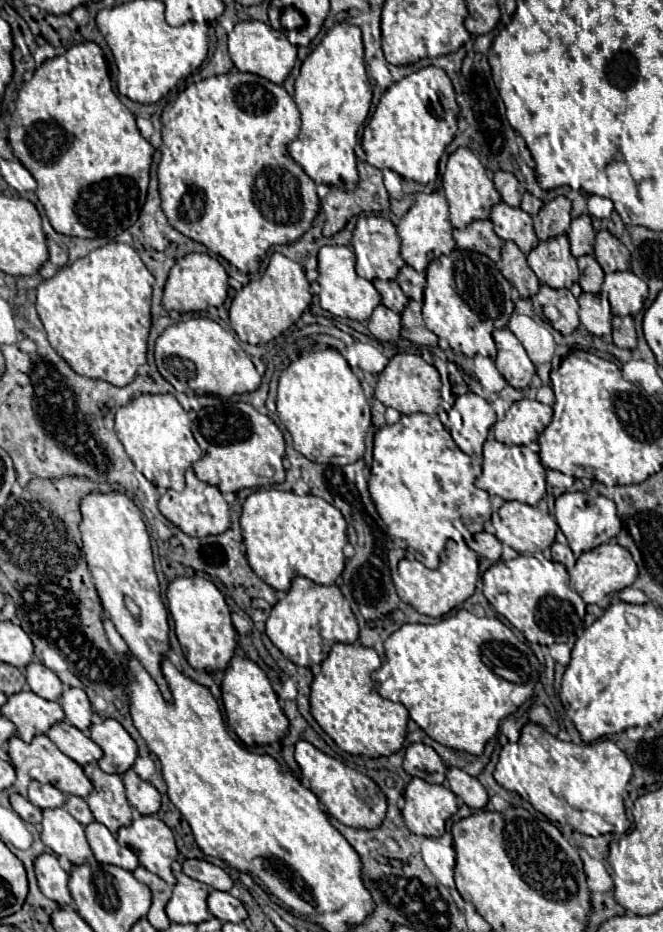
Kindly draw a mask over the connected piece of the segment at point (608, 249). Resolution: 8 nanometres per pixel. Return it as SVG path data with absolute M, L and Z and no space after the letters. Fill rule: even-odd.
M598 231L596 233L596 245L594 245L594 255L600 267L606 273L614 271L626 271L630 269L630 253L624 247L620 239L616 239L608 231Z

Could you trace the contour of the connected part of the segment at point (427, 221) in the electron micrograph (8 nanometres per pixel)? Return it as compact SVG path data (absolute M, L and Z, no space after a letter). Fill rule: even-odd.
M418 193L412 209L400 219L398 235L402 239L402 257L416 271L424 273L428 263L440 255L450 255L454 251L452 223L448 217L448 201L442 193Z

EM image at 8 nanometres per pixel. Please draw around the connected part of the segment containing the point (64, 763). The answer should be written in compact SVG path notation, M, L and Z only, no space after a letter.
M36 735L30 743L24 743L20 737L12 737L8 741L8 755L10 755L10 763L14 767L28 765L28 773L32 779L36 779L40 783L52 783L54 787L60 787L60 791L64 791L66 795L88 797L88 793L92 791L92 783L84 775L82 767L74 759L64 755L46 735Z

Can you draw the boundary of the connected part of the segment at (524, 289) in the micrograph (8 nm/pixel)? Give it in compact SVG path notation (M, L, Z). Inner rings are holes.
M506 241L502 247L500 271L508 279L508 283L518 289L520 299L530 299L540 287L538 277L526 263L526 255L512 241Z

